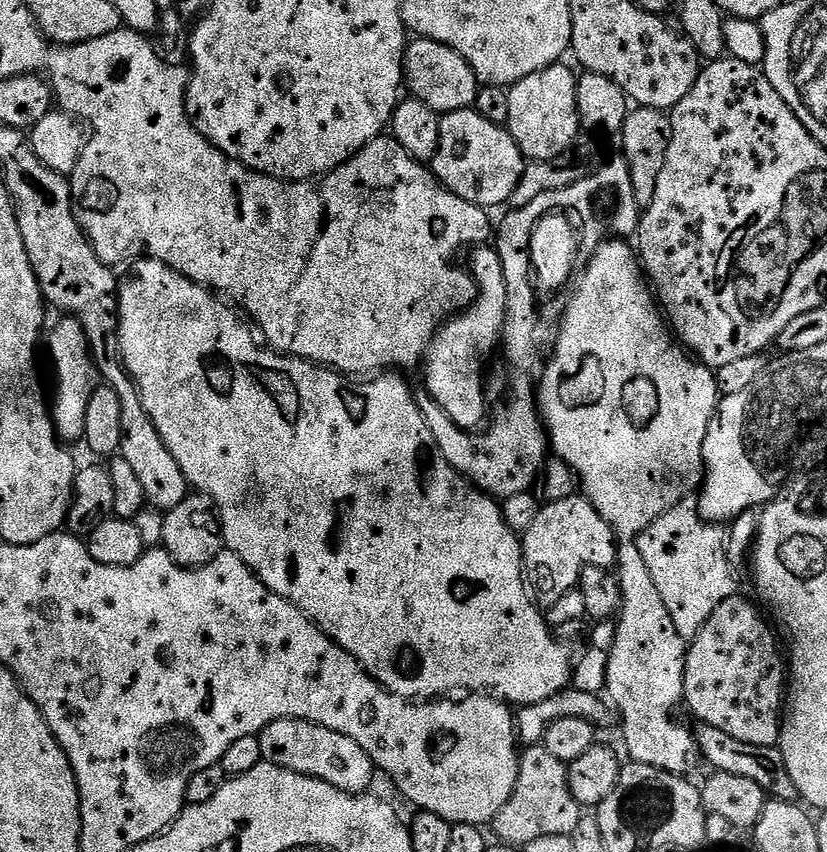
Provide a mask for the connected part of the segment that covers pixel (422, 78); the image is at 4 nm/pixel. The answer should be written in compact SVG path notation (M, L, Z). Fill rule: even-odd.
M416 38L404 49L404 79L413 97L438 113L457 112L463 108L472 108L476 103L478 83L474 70L462 54L456 53L442 42Z

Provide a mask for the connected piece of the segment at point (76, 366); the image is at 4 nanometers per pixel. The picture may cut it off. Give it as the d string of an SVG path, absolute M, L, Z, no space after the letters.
M64 314L61 320L51 328L46 336L46 352L52 355L52 396L50 392L50 411L56 435L65 442L83 441L86 430L86 409L90 406L90 398L94 398L94 390L101 387L100 371L92 360L92 350L88 345L86 334L82 330L82 322L73 316Z

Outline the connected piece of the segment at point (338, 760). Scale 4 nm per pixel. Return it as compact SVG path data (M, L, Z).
M275 720L260 731L262 757L269 764L276 764L303 776L313 776L343 792L364 794L372 784L374 765L372 759L346 734L338 734L326 726L311 724L309 720Z

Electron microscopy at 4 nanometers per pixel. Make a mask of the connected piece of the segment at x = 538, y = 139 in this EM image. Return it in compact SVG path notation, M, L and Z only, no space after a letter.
M564 62L538 70L508 88L510 118L508 133L529 161L558 158L577 143L576 135L582 132L576 97L577 73L572 73Z

